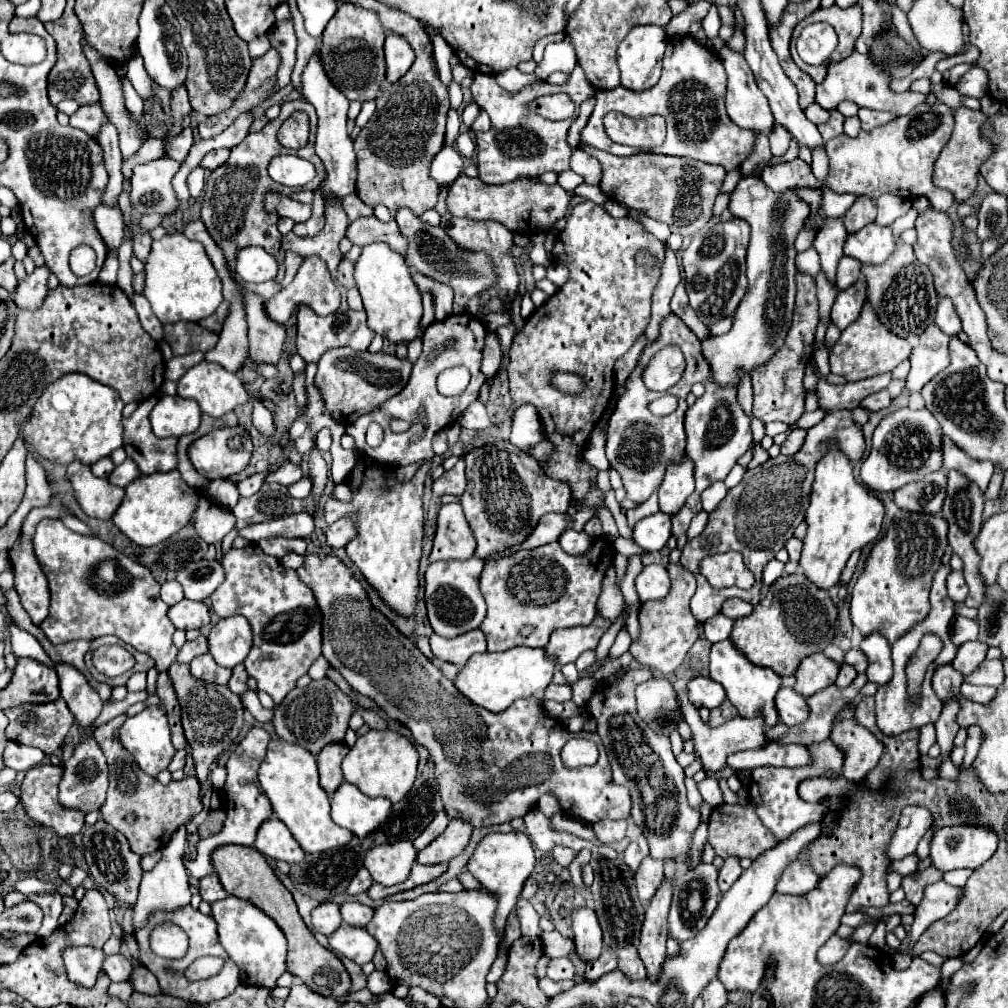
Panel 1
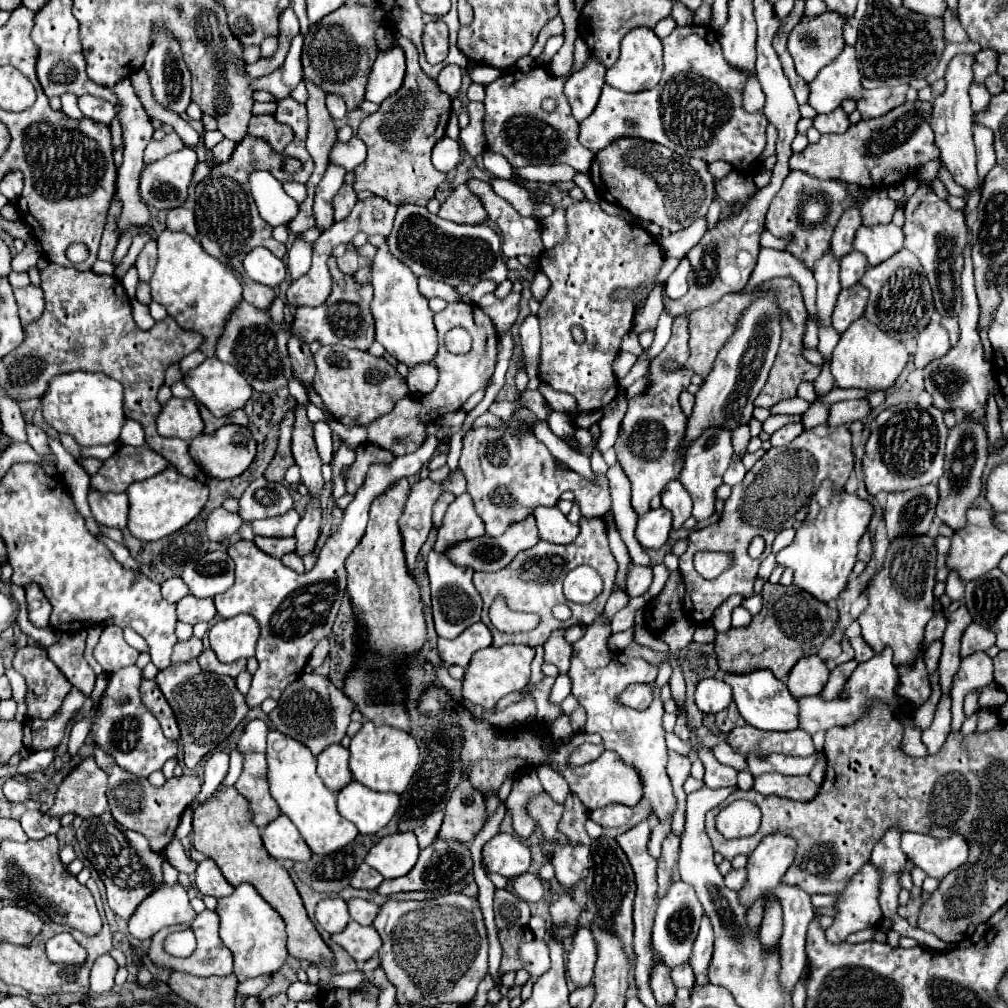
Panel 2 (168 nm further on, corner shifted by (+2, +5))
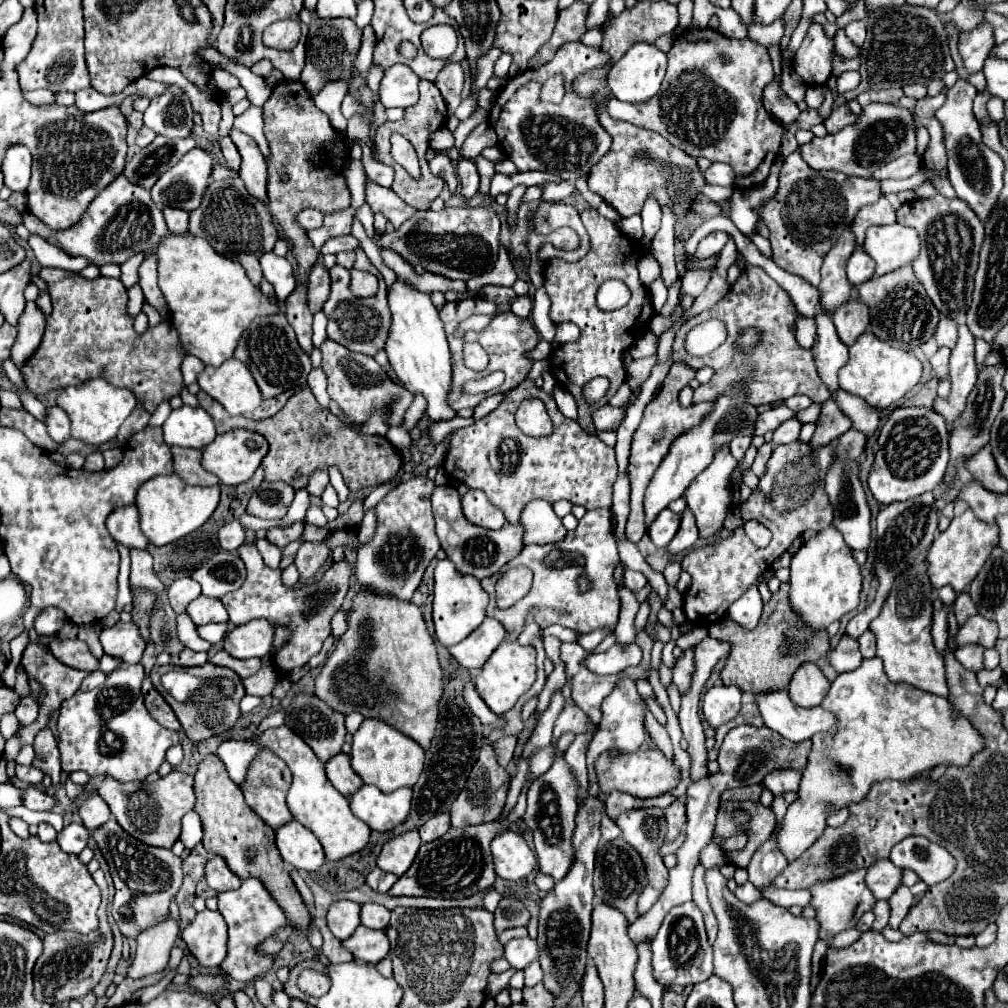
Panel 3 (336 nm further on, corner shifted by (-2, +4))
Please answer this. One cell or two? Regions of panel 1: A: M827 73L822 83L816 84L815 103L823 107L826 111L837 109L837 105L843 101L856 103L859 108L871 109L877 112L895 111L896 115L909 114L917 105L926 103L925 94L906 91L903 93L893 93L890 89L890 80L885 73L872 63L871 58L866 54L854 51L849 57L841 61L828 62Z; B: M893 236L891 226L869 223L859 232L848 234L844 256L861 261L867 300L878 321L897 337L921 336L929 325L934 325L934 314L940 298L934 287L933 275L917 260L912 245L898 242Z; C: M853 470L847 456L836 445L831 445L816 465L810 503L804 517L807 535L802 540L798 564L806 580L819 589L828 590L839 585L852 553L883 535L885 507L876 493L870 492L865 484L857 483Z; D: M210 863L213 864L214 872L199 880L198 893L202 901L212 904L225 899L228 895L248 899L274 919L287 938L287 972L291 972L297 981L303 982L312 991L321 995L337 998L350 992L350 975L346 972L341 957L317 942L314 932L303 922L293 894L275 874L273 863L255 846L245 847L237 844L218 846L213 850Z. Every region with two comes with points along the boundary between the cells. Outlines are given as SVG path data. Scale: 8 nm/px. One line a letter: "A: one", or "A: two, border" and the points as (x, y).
A: one
B: two, border (898, 242), (892, 253), (881, 264), (862, 264)
C: one
D: two, border (214, 871), (220, 883), (228, 894)

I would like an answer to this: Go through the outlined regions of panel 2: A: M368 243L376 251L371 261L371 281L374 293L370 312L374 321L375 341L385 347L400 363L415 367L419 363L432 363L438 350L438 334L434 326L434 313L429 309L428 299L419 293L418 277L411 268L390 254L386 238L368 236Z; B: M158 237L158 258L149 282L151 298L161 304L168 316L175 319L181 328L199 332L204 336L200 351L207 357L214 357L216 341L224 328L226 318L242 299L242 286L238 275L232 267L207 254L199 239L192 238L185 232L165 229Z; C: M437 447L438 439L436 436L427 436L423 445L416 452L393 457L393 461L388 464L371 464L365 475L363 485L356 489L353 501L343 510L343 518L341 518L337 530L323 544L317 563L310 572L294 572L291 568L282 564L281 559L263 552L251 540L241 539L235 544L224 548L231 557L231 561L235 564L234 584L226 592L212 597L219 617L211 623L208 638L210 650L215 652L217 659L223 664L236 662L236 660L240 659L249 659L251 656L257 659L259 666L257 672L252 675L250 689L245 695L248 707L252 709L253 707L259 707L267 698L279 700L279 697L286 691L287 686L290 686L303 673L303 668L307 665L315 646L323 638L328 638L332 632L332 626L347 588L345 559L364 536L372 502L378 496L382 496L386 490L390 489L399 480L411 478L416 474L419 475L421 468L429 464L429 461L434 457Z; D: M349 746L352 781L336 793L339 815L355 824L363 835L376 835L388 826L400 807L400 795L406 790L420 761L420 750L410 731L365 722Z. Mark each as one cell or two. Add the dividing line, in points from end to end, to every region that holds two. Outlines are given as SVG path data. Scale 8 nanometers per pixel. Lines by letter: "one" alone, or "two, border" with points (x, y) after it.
A: one
B: one
C: two, border (219, 617), (243, 612), (257, 622), (259, 635), (254, 655)
D: two, border (352, 780), (355, 779), (375, 791), (395, 792), (399, 795)

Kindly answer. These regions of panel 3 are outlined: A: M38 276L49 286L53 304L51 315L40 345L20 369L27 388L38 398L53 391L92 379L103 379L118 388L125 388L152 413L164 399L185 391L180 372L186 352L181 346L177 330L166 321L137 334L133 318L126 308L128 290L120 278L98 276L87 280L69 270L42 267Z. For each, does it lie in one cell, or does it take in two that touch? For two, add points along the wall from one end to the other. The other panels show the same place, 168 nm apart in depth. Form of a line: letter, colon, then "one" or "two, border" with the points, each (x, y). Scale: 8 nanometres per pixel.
A: one

